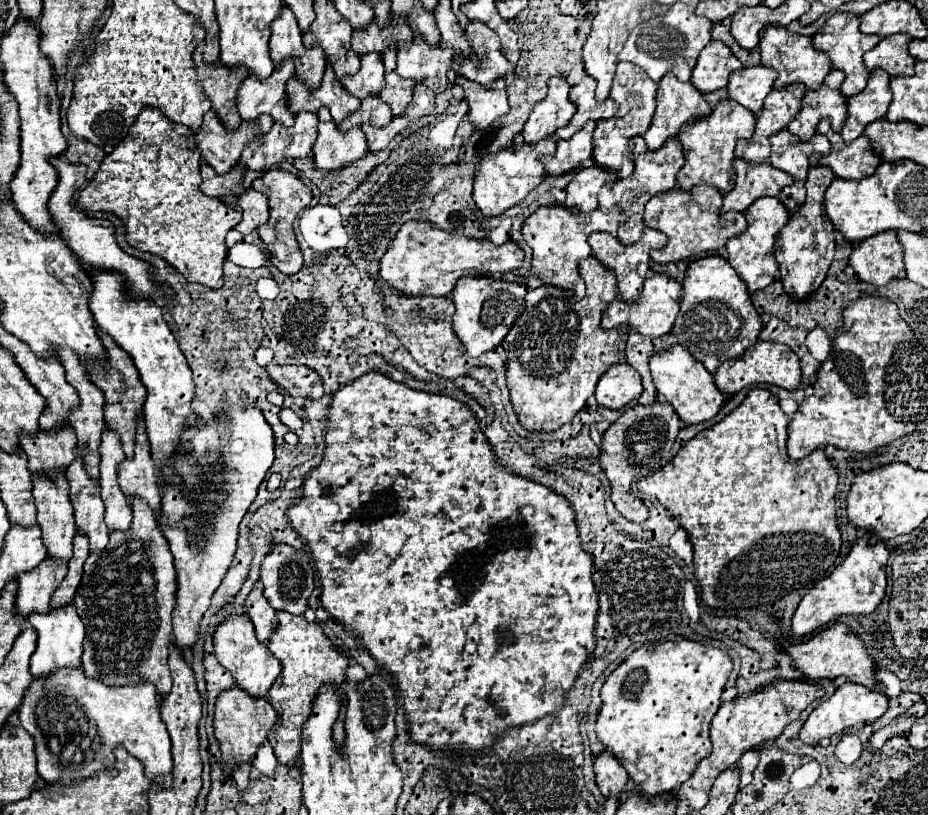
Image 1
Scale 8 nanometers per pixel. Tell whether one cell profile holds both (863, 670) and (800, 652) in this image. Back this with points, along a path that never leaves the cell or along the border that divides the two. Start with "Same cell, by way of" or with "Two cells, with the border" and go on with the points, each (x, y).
Same cell, by way of (856, 654), (837, 651), (806, 649)

